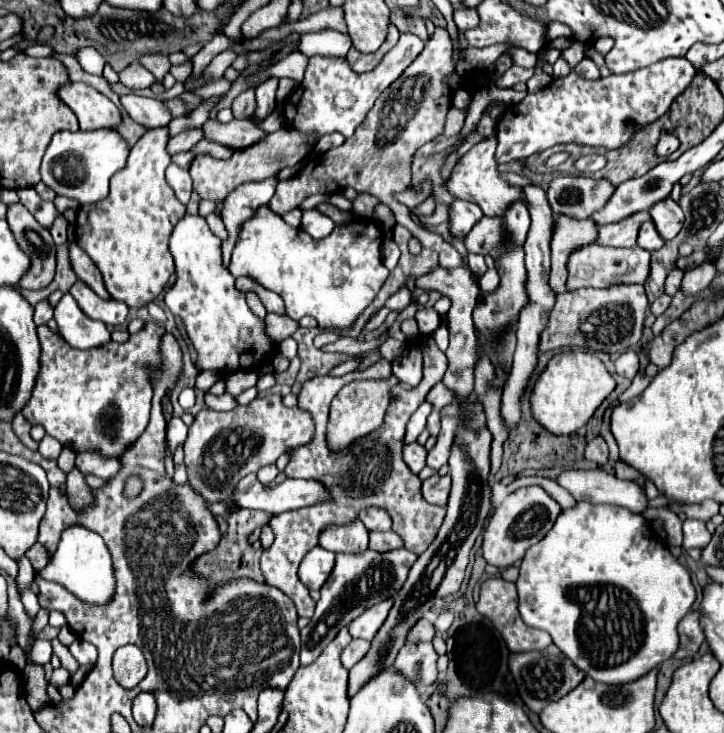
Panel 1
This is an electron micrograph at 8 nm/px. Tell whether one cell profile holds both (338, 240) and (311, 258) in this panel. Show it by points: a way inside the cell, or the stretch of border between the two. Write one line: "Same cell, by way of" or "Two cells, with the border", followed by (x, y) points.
Same cell, by way of (324, 249)

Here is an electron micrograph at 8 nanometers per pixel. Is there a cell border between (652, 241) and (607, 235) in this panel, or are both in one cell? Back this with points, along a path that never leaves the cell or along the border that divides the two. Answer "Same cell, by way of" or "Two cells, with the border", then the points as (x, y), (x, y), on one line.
Two cells, with the border (638, 246), (637, 241), (641, 225), (644, 222), (651, 219)

